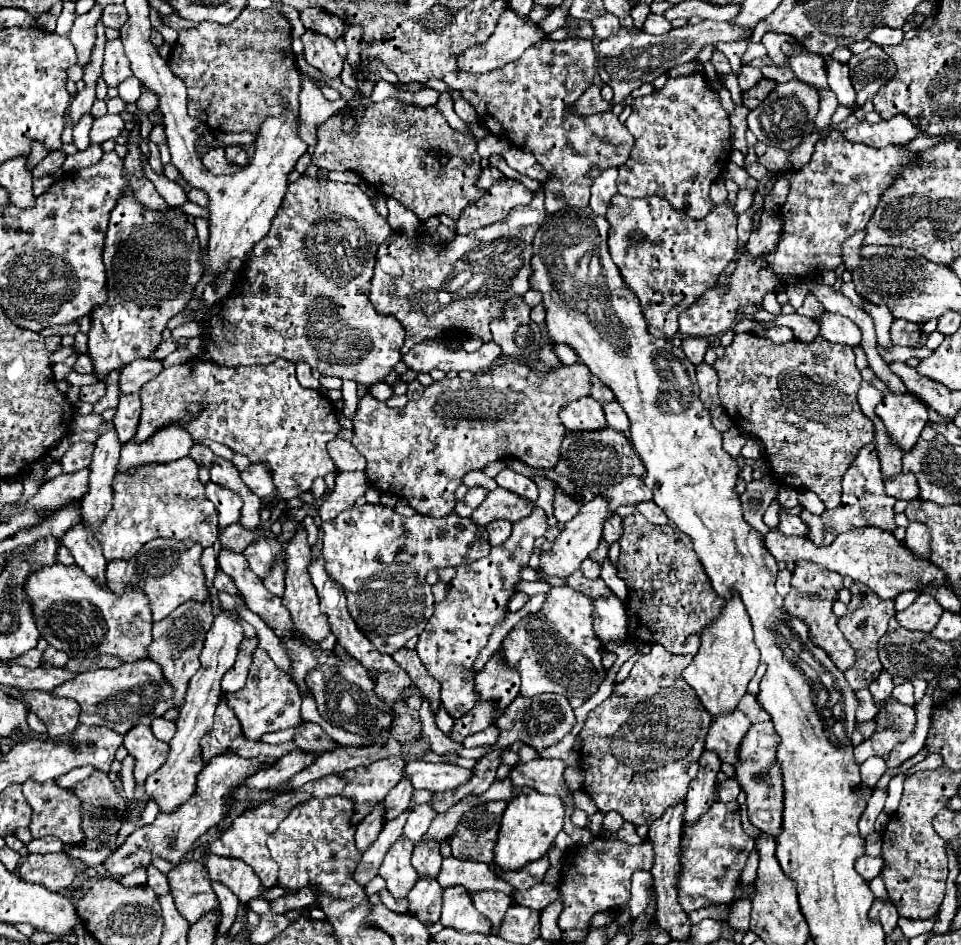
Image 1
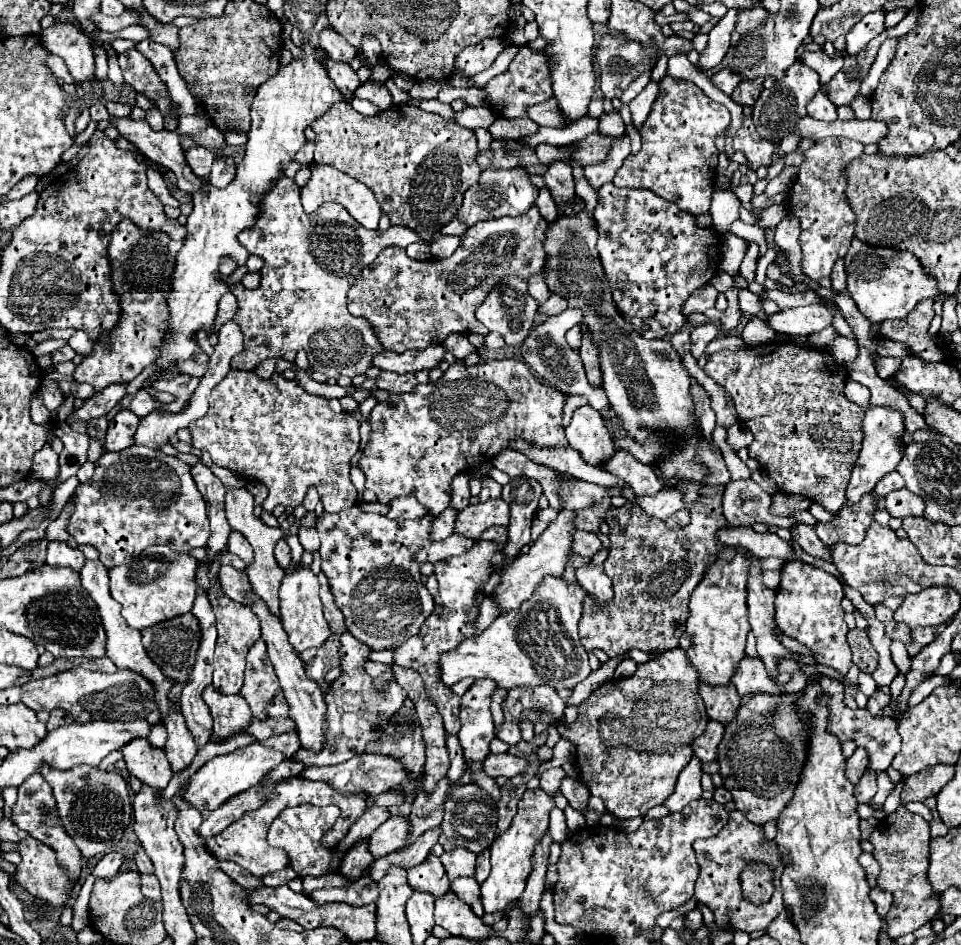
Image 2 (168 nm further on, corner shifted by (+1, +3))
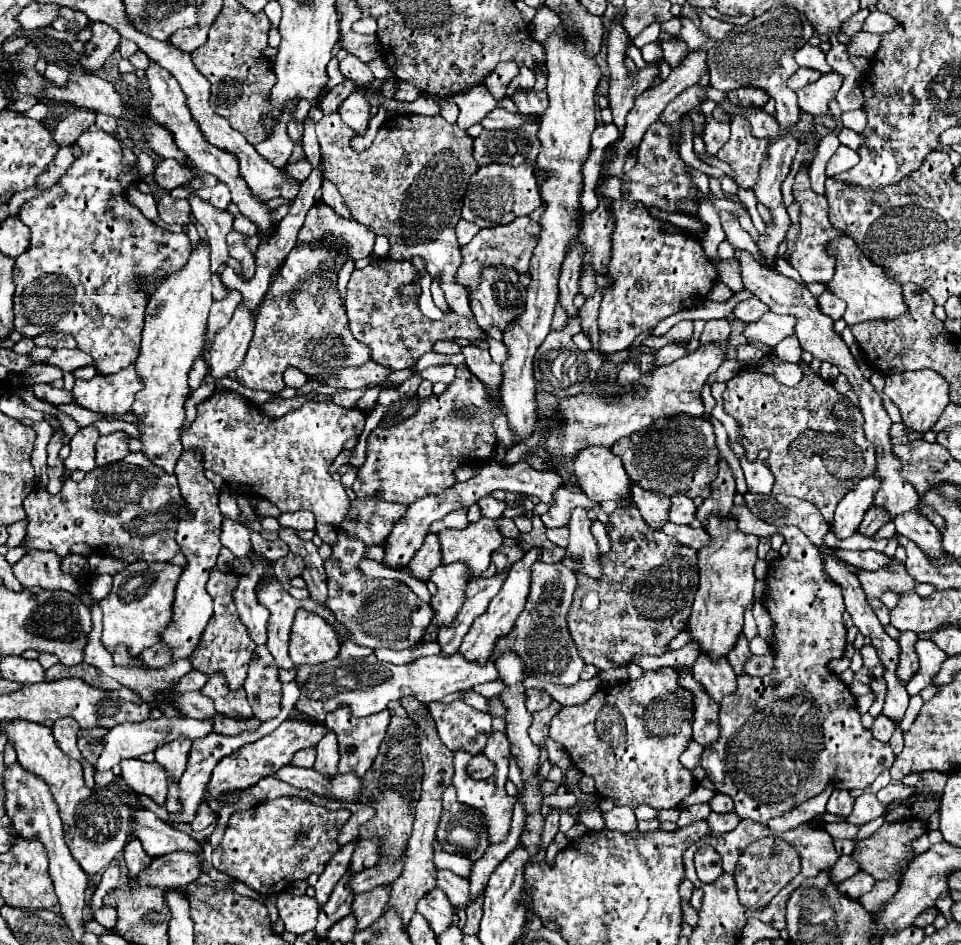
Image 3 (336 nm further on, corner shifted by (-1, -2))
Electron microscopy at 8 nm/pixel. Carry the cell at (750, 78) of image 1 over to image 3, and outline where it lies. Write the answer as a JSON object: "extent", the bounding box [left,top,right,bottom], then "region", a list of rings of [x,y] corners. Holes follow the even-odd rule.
{"extent":[660,86,710,124],"region":[[[690,86],[690,88],[686,88],[676,100],[672,100],[672,102],[664,108],[660,120],[666,122],[666,124],[672,124],[672,122],[680,120],[684,114],[688,114],[690,110],[700,108],[702,102],[708,100],[708,98],[706,98],[706,90],[708,90],[708,88],[710,88],[710,86]]]}

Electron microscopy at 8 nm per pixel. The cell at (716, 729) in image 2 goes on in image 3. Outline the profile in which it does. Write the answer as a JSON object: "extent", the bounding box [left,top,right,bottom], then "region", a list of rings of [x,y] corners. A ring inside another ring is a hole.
{"extent":[680,668,720,746],"region":[[[684,668],[680,670],[680,686],[690,688],[694,692],[694,724],[692,724],[692,738],[694,742],[698,742],[700,746],[712,746],[712,742],[716,742],[718,734],[720,734],[720,724],[718,724],[718,704],[708,698],[708,694],[696,684],[696,680],[692,678],[692,670]]]}

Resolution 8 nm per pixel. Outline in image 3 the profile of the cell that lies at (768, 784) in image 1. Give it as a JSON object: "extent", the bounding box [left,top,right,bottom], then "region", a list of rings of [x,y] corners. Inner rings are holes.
{"extent":[700,504,894,824],"region":[[[746,504],[734,506],[730,516],[742,532],[750,532],[759,538],[761,535],[782,534],[790,546],[786,556],[780,556],[770,564],[766,592],[762,596],[762,604],[774,622],[772,650],[776,656],[776,670],[762,678],[738,678],[736,692],[720,704],[720,738],[704,750],[700,766],[714,782],[716,790],[734,800],[734,812],[740,818],[766,824],[770,818],[778,818],[808,798],[820,794],[830,780],[836,782],[836,788],[864,790],[878,778],[880,772],[890,770],[894,750],[888,742],[872,738],[872,732],[862,726],[856,710],[856,698],[826,666],[832,658],[844,656],[846,628],[842,622],[844,598],[840,594],[840,586],[836,586],[836,582],[832,582],[832,578],[824,572],[820,550],[812,546],[812,542],[808,542],[796,526],[772,526],[756,518]]]}

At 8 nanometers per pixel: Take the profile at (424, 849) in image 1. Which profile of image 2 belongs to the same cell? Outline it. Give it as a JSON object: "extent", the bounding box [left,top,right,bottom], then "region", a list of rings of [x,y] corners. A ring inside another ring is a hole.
{"extent":[408,855,450,899],"region":[[[430,855],[422,865],[416,865],[408,871],[408,885],[414,891],[432,893],[436,899],[450,891],[450,881],[436,855]]]}

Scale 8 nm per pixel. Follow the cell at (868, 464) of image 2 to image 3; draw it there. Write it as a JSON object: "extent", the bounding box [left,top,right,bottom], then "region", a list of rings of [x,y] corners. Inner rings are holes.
{"extent":[832,472,882,538],"region":[[[874,472],[870,478],[860,480],[856,488],[850,490],[840,500],[834,512],[834,522],[832,522],[832,530],[838,538],[848,538],[856,532],[868,506],[872,506],[872,498],[876,494],[876,488],[880,488],[880,482],[882,478]]]}

